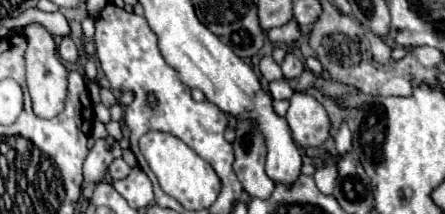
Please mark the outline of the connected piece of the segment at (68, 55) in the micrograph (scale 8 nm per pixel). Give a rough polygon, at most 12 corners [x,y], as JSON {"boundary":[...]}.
{"boundary":[[62,38],[58,44],[64,62],[76,62],[78,48],[72,38]]}

